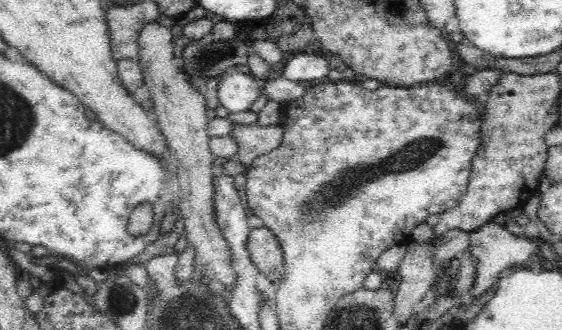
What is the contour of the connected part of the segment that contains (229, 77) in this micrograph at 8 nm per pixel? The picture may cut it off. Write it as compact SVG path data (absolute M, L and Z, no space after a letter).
M227 71L219 76L217 83L218 104L229 113L247 111L259 97L259 82L251 73Z

